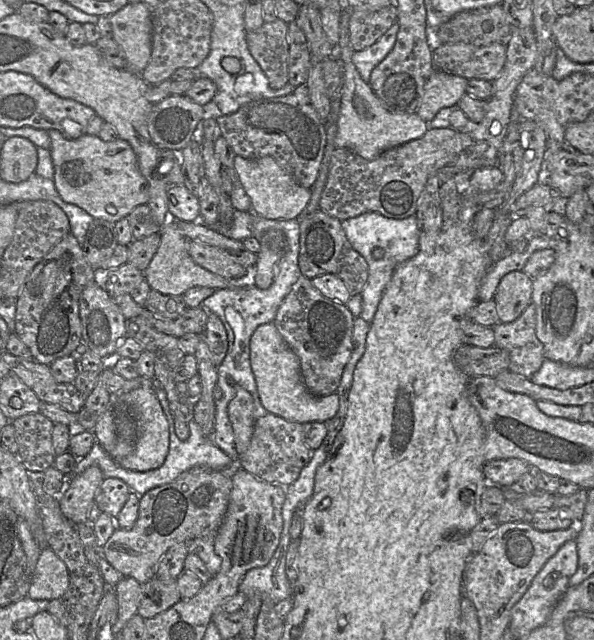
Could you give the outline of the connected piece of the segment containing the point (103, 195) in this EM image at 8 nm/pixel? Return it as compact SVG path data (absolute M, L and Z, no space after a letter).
M48 130L51 140L50 153L54 167L53 181L60 197L89 213L94 219L104 219L116 223L127 217L131 211L149 199L149 187L146 178L141 174L135 152L131 145L120 138L114 141L103 141L99 136L83 134L77 139L66 139L58 130Z

